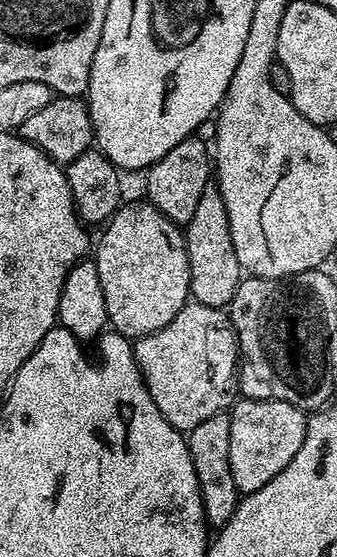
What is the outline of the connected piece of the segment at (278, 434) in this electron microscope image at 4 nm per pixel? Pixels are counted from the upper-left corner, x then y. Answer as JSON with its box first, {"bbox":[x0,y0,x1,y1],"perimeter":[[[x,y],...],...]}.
{"bbox":[230,397,308,495],"perimeter":[[[241,397],[230,413],[230,476],[234,476],[234,484],[241,495],[253,494],[262,484],[270,484],[270,480],[294,460],[298,448],[302,448],[308,418],[305,411],[294,404],[273,398]]]}

